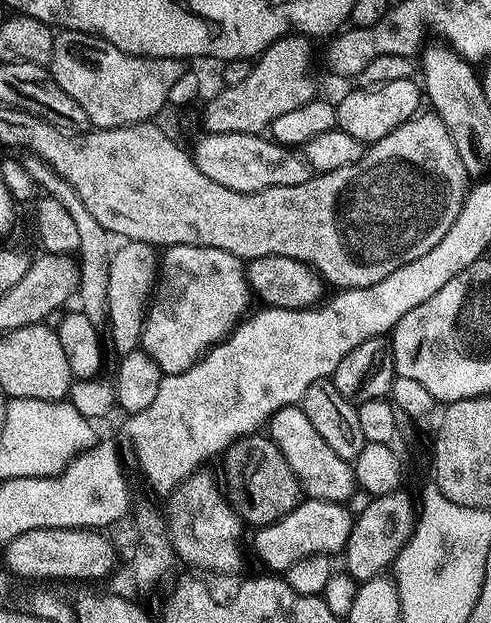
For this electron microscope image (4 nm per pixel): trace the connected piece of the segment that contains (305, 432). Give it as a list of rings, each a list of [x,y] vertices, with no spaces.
[[[294,405],[279,409],[268,422],[266,429],[272,442],[280,448],[286,463],[290,463],[294,475],[300,480],[301,490],[311,500],[348,503],[352,492],[357,492],[353,462],[342,459],[342,455],[336,454],[329,447],[326,439],[322,439],[322,435],[314,431],[314,426],[310,423],[310,419],[306,419],[303,409]]]

